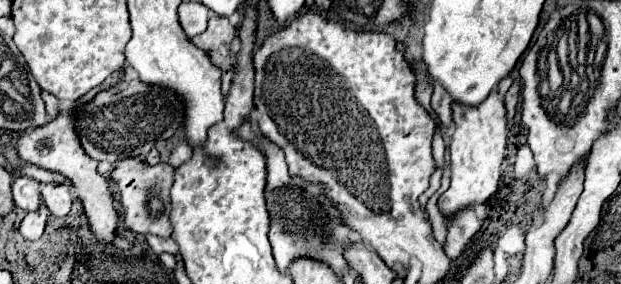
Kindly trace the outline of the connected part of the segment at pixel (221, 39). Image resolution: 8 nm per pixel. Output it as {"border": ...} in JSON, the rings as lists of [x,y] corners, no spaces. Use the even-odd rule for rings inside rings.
{"border":[[[212,16],[208,20],[208,28],[204,34],[192,38],[192,44],[204,50],[212,64],[222,70],[222,94],[228,94],[232,76],[234,76],[234,56],[230,50],[230,42],[236,38],[236,28],[228,22],[228,18]]]}

